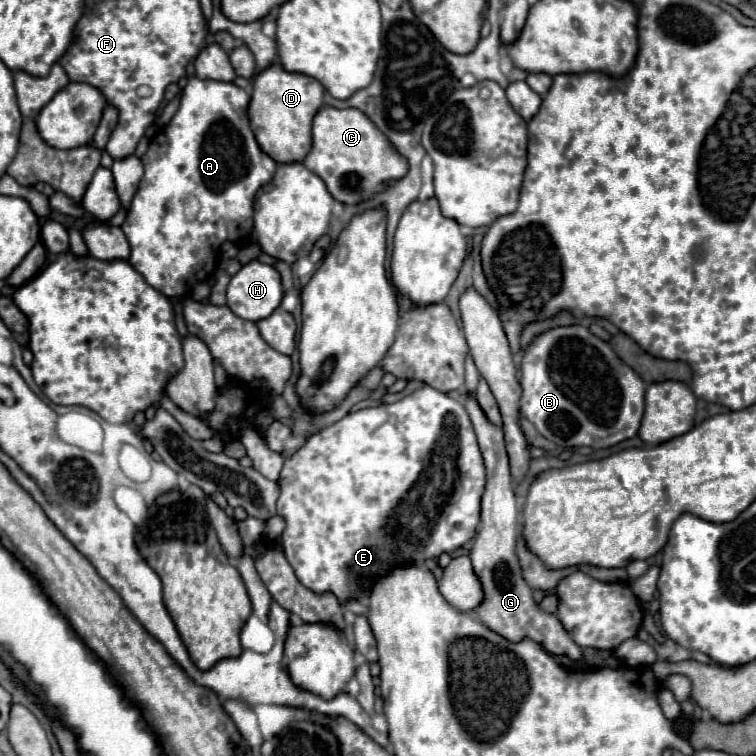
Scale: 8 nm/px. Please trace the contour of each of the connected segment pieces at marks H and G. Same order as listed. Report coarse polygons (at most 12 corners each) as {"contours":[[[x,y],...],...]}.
{"contours":[[[249,261],[227,287],[227,307],[247,321],[283,299],[271,265]],[[465,409],[487,467],[469,553],[473,609],[507,641],[579,661],[557,615],[539,609],[515,553],[519,511],[503,431]]]}

